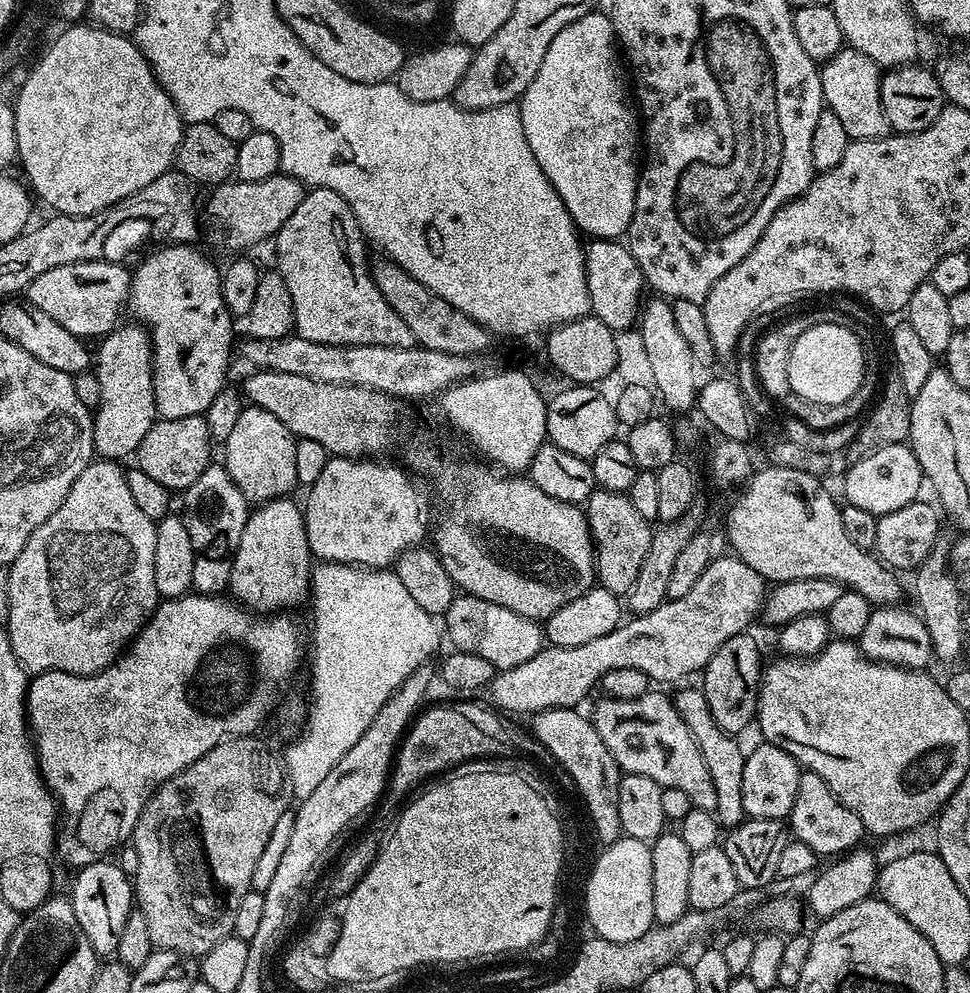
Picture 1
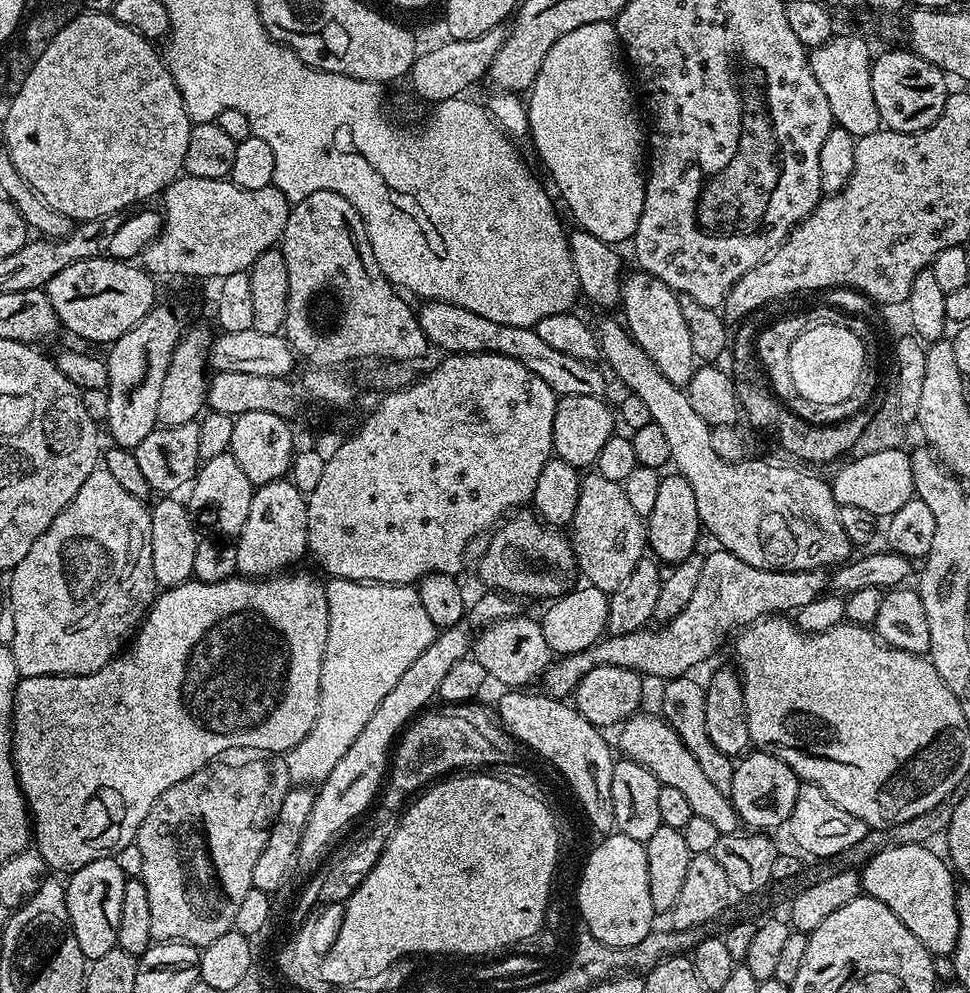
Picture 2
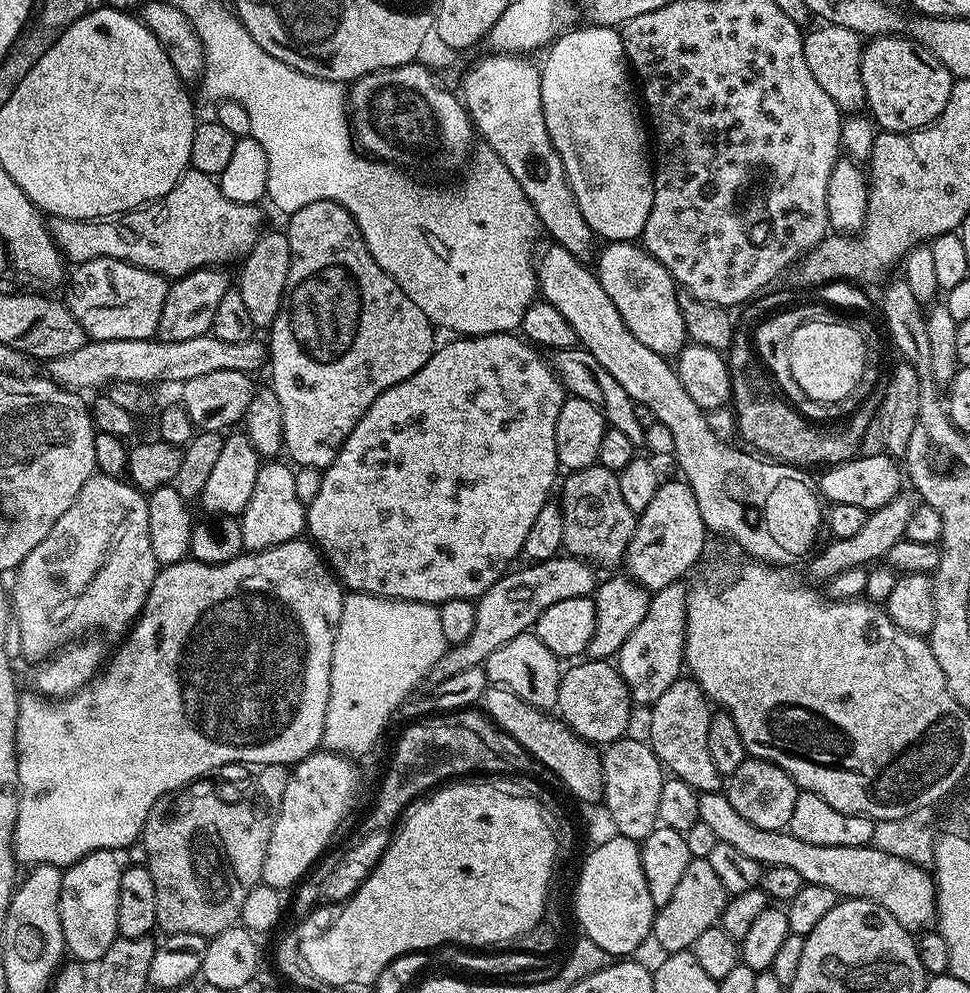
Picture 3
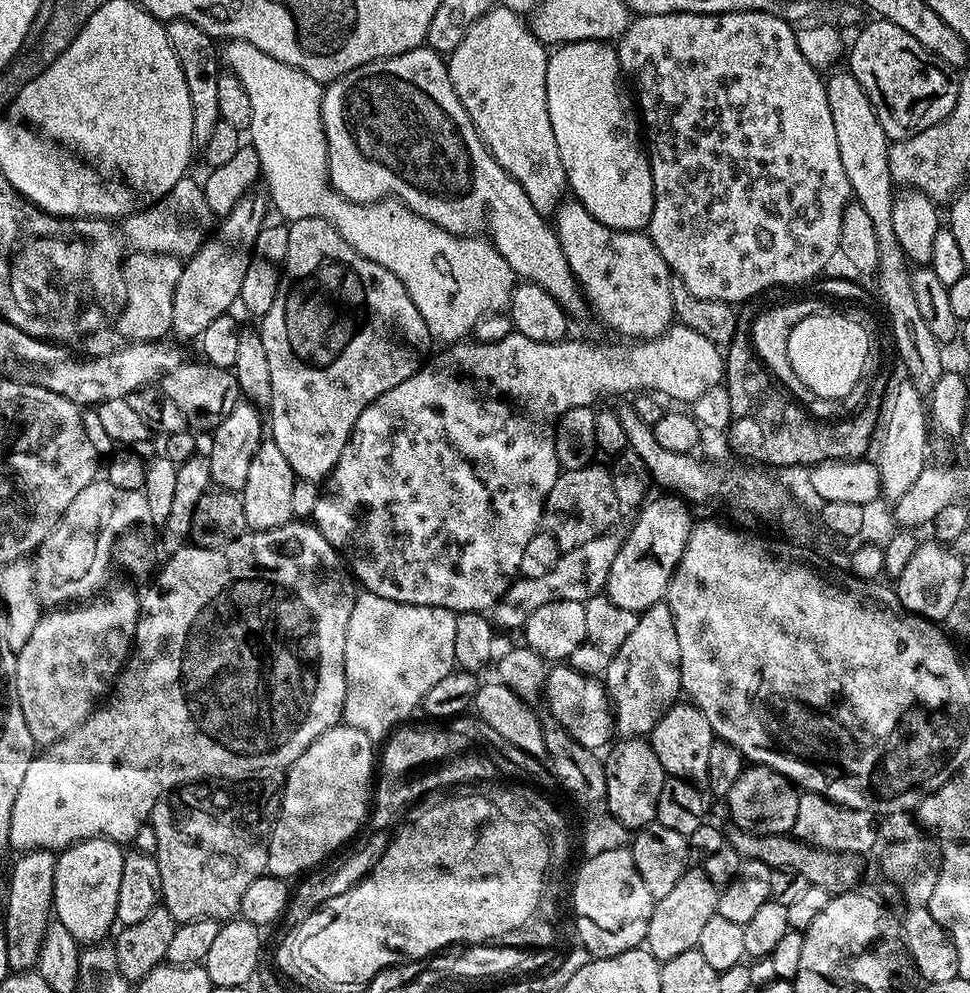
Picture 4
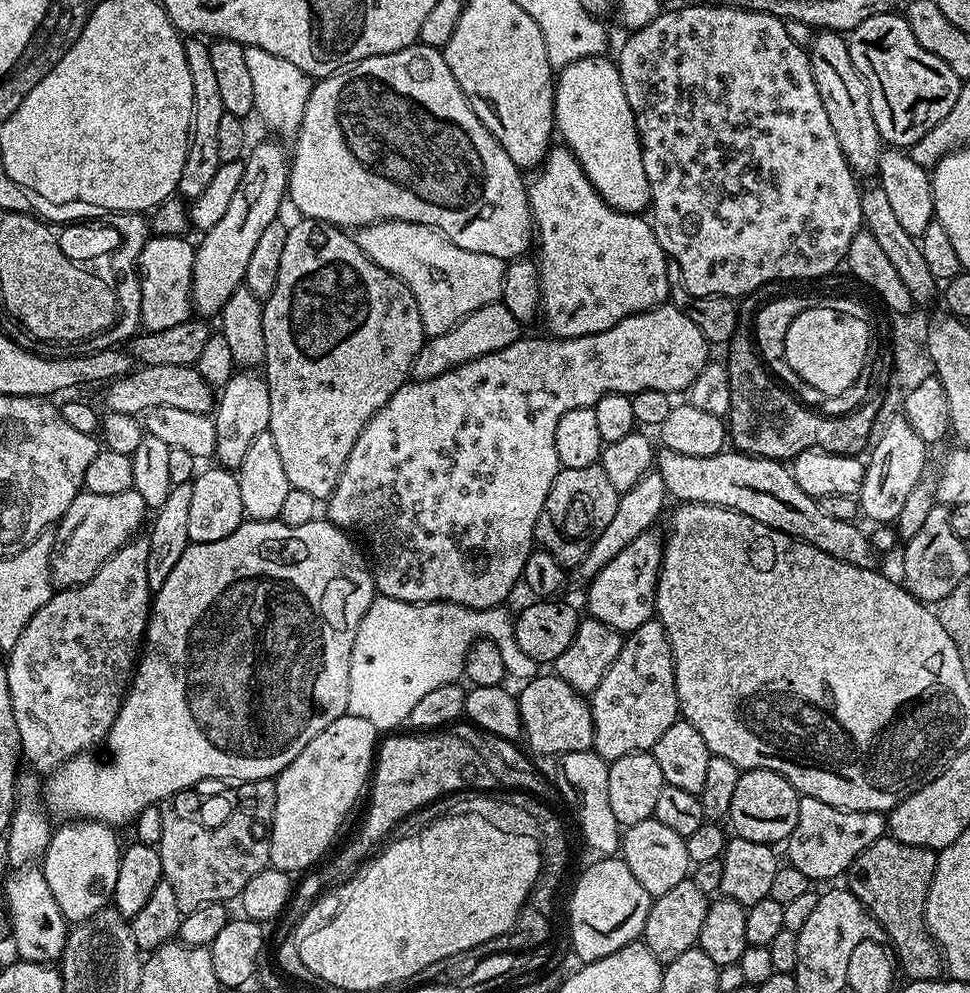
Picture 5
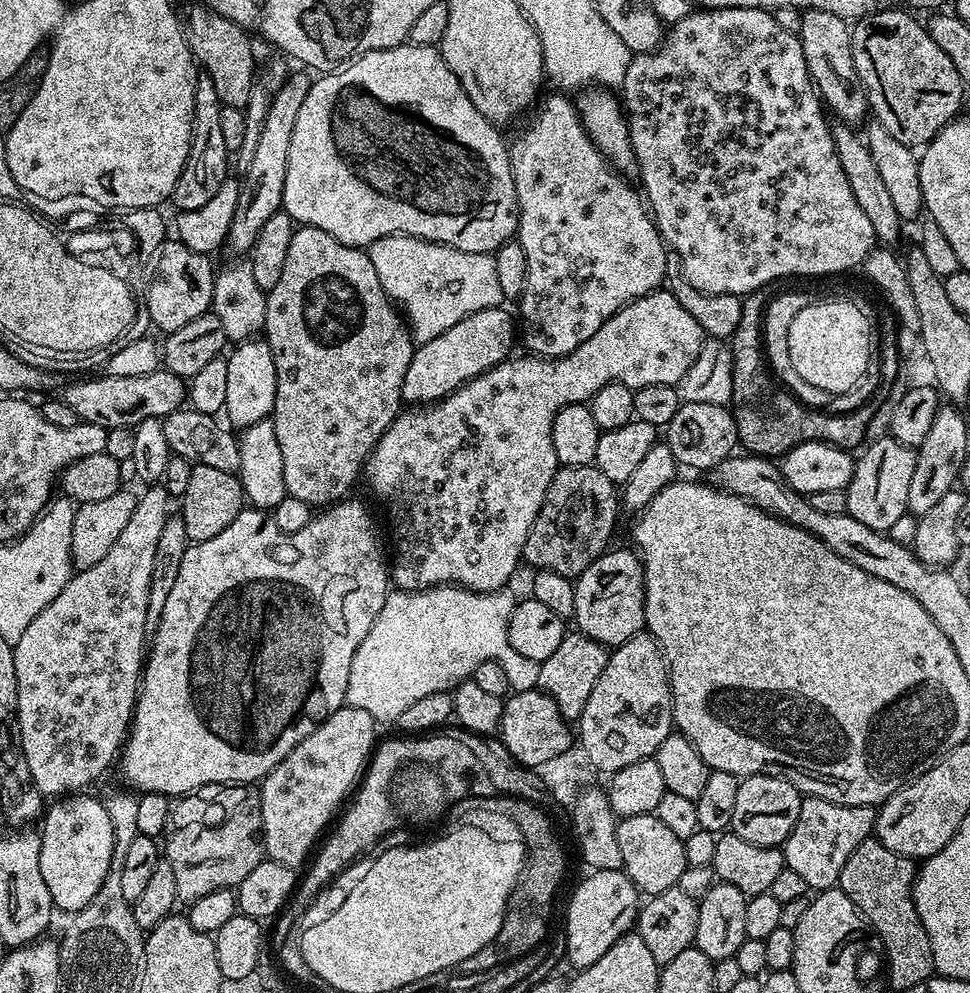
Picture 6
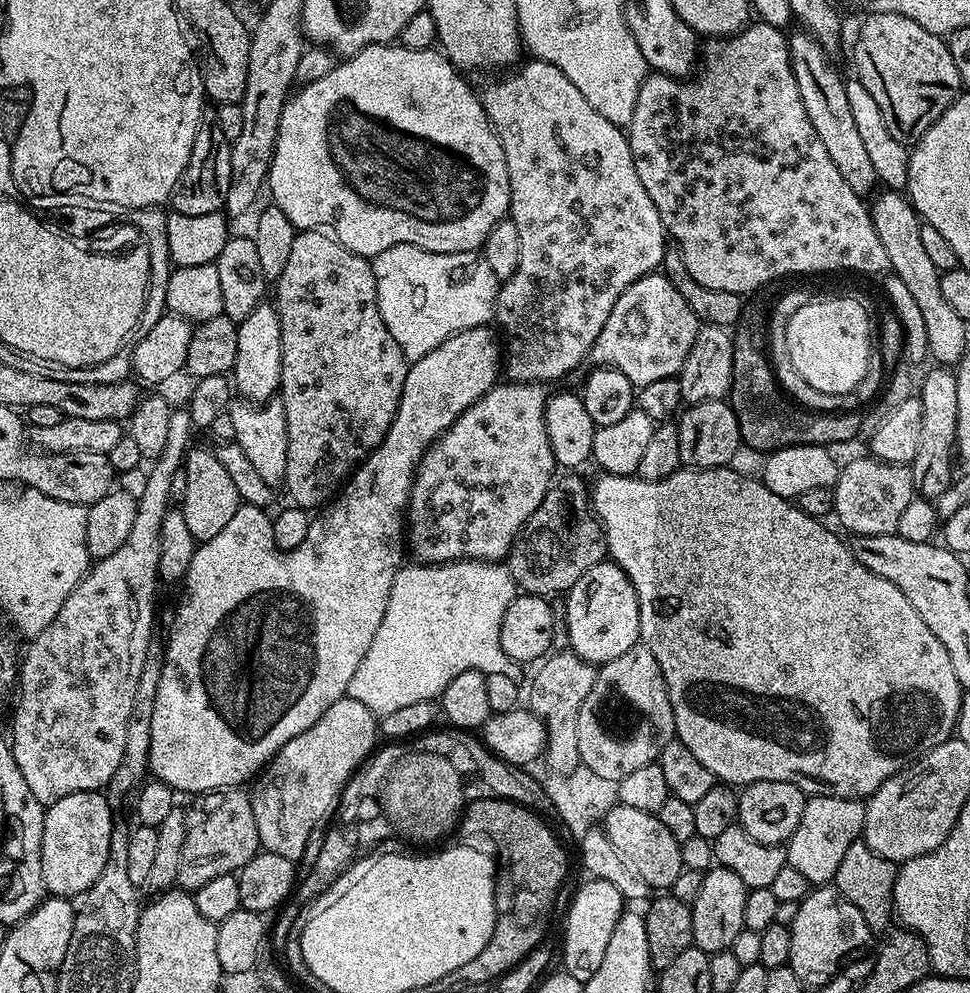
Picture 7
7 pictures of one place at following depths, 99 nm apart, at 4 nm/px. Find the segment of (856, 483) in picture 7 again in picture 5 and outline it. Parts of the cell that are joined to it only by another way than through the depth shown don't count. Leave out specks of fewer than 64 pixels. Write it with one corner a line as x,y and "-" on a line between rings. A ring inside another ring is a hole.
897,414
894,422
890,422
886,435
877,444
872,444
867,453
862,486
858,493
859,511
876,520
872,522
877,525
892,524
898,518
910,490
918,486
918,478
922,478
929,467
928,452
929,445
918,438
918,434
914,434
903,415

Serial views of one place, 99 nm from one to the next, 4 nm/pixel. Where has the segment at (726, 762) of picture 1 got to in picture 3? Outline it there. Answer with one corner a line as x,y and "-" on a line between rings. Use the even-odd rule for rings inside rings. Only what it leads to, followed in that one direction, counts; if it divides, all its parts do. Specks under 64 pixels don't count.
681,678
663,692
658,702
650,705
652,717
648,720
646,739
661,764
675,779
686,782
698,794
718,792
725,787
725,777
721,776
714,758
710,758
710,722
714,712
710,701
704,695
702,686
691,678

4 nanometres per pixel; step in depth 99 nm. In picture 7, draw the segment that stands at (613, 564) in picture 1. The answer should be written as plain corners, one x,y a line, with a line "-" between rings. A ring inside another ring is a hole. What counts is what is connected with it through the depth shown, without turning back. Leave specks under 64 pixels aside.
564,474
561,480
559,477
542,498
542,506
530,514
524,529
514,538
506,567
521,593
559,597
568,593
590,566
605,559
604,531
592,510
589,485
584,485
576,476
579,475

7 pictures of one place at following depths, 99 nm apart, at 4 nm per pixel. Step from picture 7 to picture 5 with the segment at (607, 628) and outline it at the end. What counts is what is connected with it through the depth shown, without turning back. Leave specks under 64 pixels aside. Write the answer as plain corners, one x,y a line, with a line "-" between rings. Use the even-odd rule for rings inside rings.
649,530
638,534
618,558
606,562
602,570
587,585
588,612
593,620
610,626
616,632
627,634
638,630
642,622
653,619
656,611
656,579
660,576
660,564
664,561
661,537

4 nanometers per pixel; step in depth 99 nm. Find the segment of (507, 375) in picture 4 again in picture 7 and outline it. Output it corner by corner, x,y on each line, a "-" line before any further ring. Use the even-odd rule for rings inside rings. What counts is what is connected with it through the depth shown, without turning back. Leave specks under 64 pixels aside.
653,274
638,278
634,286
614,302
614,310
610,310
610,318
606,318
606,326
602,326
602,334
594,342
590,353
593,365
606,368
617,368
630,378
630,382
637,388
646,386
646,382
658,382
658,378
670,378
679,373
686,362
686,354
690,354
690,346
694,346
694,338
702,327
702,321
690,310
686,298
678,294
676,287
663,274
-
497,382
489,392
482,394
482,398
468,407
460,415
452,427
447,428
432,445
424,452
424,457
420,459
420,465
416,468
416,476
412,479
412,489
408,495
408,511
406,513
406,548
412,552
417,561
421,564
448,564
452,560
487,560
489,562
500,562
507,557
512,548
514,538
519,536
524,523
542,506
542,498
547,494
550,485
553,483
554,475
552,471
557,471
558,465
554,454
550,450
550,442
546,438
546,422
544,421
544,411
548,396
544,392
545,385
540,382
530,384
518,384
515,382

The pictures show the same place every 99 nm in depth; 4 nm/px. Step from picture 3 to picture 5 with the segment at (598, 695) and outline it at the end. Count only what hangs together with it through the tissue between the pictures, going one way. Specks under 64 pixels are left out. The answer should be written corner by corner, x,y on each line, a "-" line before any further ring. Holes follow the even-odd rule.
537,674
518,692
520,726
523,739
528,739
529,753
558,758
567,752
586,752
592,747
592,710
589,701
562,678
554,674

